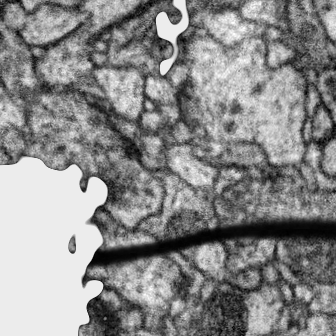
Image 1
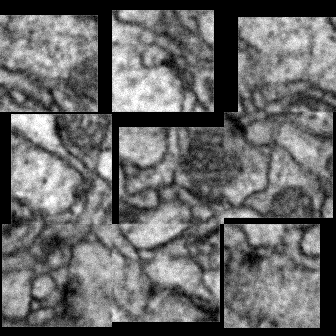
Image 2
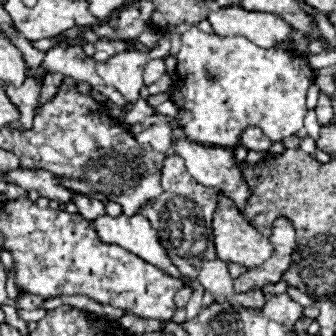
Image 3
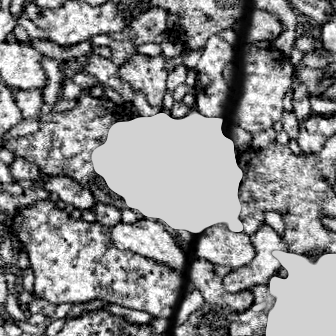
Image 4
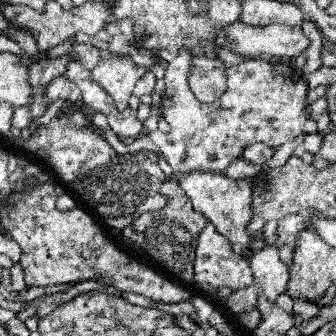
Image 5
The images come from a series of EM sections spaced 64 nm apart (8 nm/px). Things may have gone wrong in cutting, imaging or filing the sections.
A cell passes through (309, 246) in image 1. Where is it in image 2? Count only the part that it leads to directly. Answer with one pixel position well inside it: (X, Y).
(223, 153)

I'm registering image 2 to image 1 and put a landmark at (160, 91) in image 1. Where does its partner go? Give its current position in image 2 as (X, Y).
(46, 291)

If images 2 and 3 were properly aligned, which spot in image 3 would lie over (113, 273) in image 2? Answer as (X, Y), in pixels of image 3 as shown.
(5, 63)

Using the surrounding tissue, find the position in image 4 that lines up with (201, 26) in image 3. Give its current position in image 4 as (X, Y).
(223, 31)

